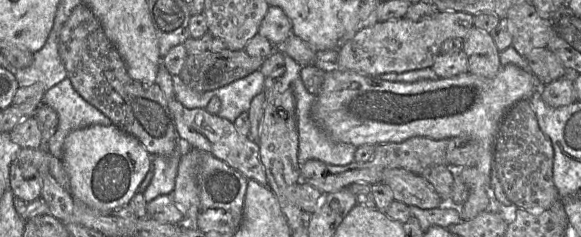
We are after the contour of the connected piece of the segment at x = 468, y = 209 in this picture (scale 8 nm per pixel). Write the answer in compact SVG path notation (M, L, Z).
M514 64L501 65L497 74L490 78L467 72L450 78L412 83L390 82L379 77L333 70L325 72L311 116L334 141L355 147L400 143L417 136L435 140L473 137L478 143L475 167L480 172L480 182L469 190L468 199L460 208L463 221L467 221L488 207L492 195L490 173L501 121L515 103L530 99L539 89L540 83L535 76Z

